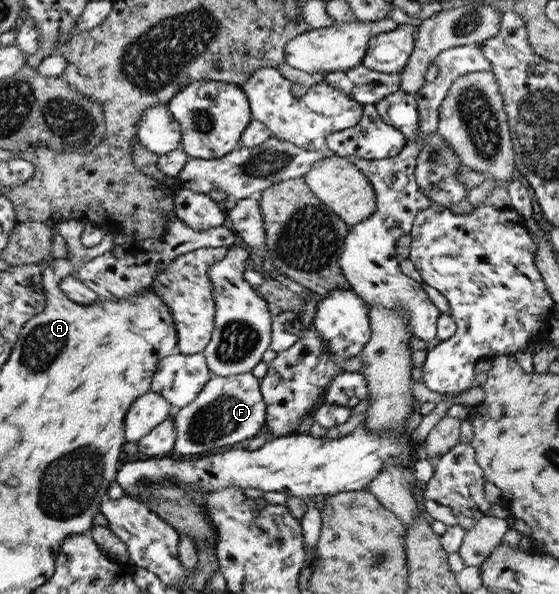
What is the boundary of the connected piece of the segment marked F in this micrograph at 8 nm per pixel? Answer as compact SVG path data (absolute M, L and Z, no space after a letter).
M252 372L228 377L213 376L196 399L173 411L174 451L186 457L215 451L246 439L256 438L266 422L267 404L262 394L261 379Z

